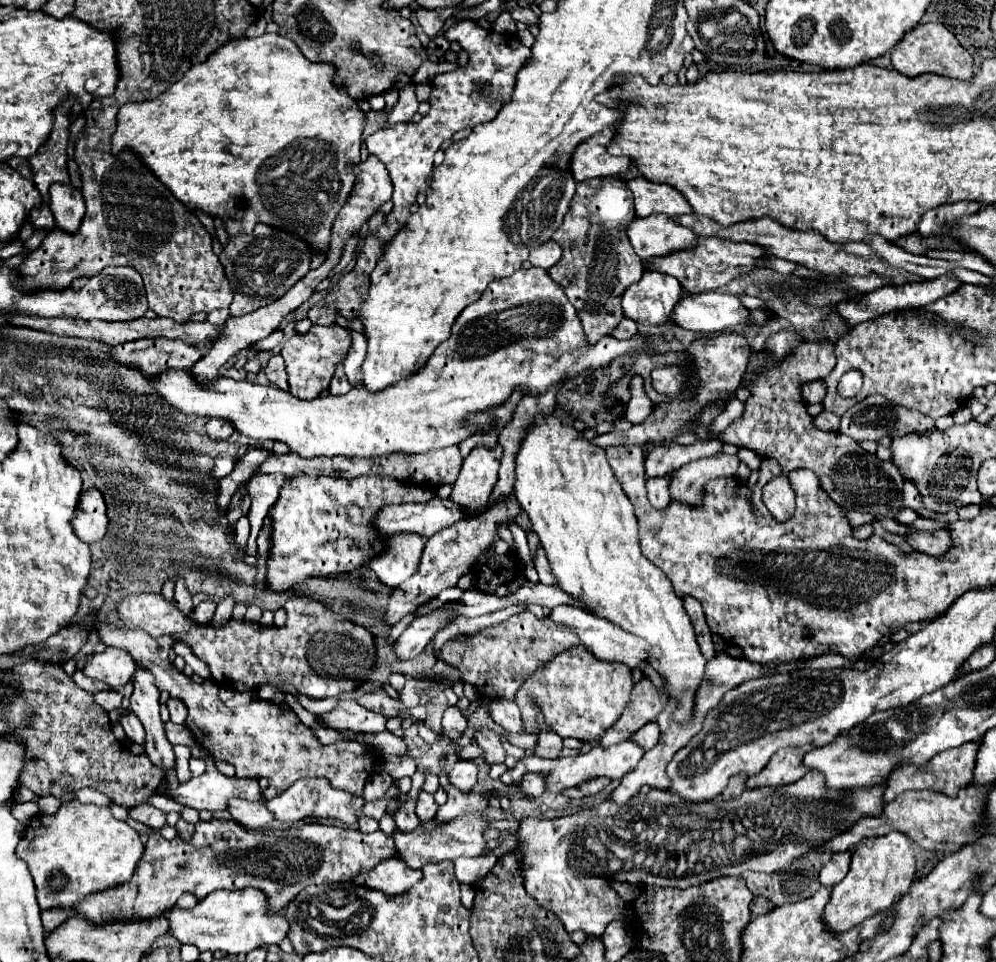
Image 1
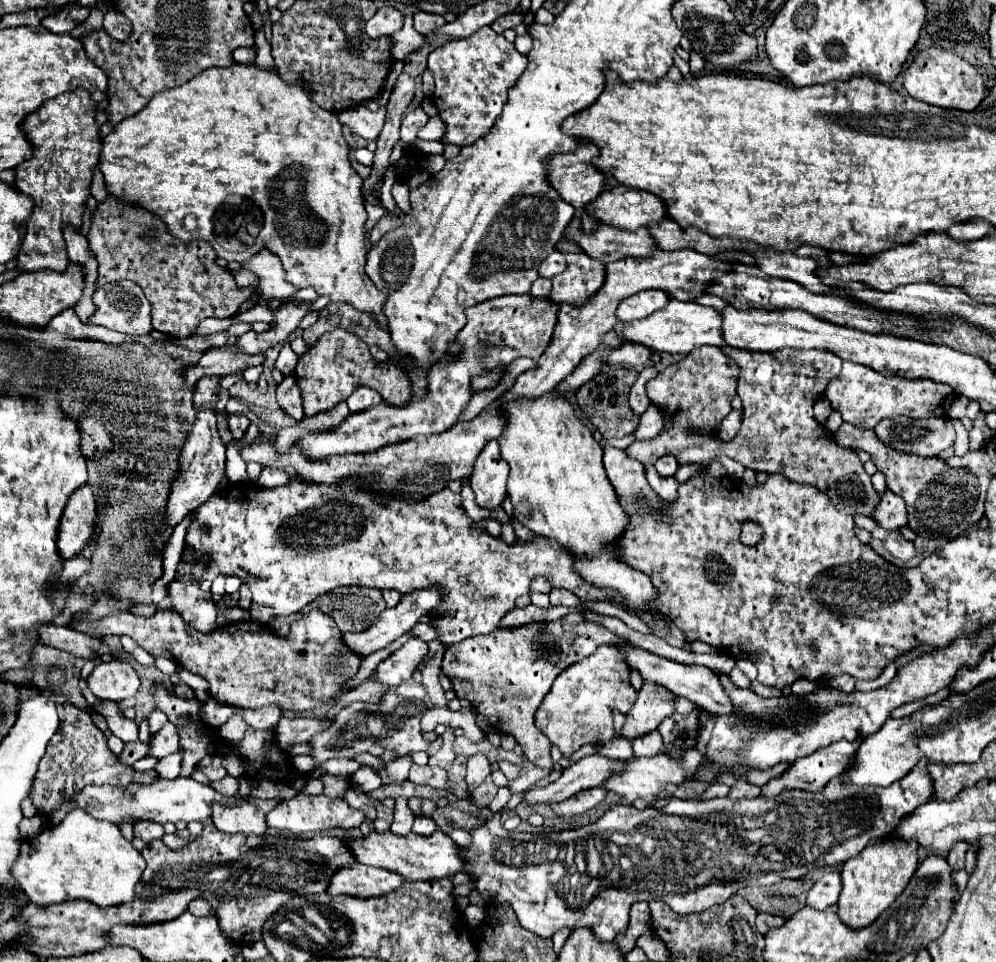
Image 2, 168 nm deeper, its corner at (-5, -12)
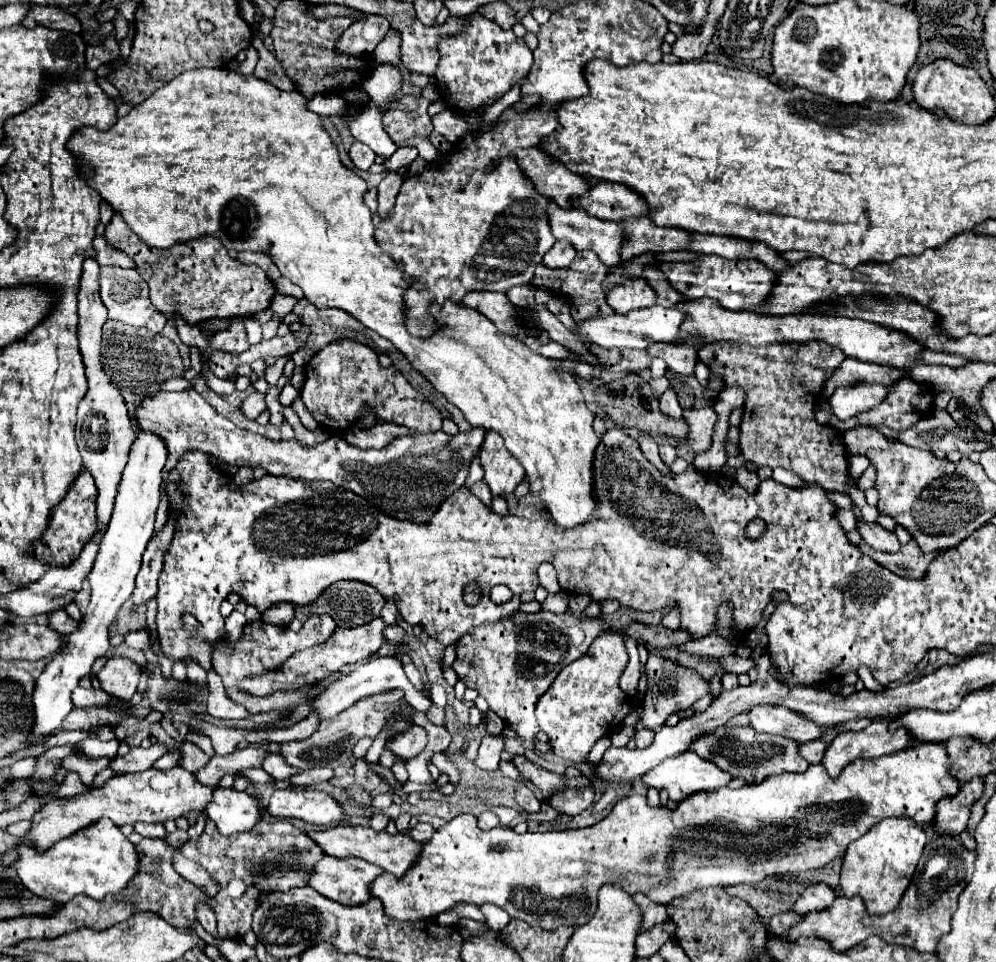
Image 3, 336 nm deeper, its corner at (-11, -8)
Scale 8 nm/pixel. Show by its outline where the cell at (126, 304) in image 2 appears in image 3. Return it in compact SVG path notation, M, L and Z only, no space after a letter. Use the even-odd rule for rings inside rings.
M101 267L101 301L109 309L109 319L121 321L133 327L145 327L151 333L161 333L167 319L151 305L149 301L149 287L141 279L135 269L121 269L121 267Z

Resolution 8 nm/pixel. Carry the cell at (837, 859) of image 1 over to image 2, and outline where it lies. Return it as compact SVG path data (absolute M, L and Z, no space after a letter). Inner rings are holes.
M837 871L823 875L817 879L817 883L807 893L807 905L813 909L819 909L819 911L827 909L827 907L837 903L839 889L841 889L841 881L839 881Z

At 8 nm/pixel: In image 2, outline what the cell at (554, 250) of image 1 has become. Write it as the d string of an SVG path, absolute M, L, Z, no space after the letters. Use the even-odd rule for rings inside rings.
M555 249L553 253L549 253L549 255L541 261L541 265L539 265L539 275L541 275L541 277L547 277L547 279L551 279L553 275L563 273L563 271L565 271L565 267L567 267L567 263L565 263L563 253L559 253L559 251Z

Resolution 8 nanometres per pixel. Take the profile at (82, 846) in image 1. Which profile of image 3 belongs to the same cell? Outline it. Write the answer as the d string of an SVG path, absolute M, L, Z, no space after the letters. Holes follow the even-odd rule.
M109 819L95 821L93 825L57 841L43 853L25 843L19 843L15 853L17 859L13 869L21 883L37 897L57 903L67 903L75 895L89 895L95 901L101 901L109 893L119 895L133 881L141 863L135 845Z

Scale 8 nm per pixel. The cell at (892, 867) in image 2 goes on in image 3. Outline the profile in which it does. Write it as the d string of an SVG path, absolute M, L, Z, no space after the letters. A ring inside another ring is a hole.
M885 819L877 825L873 825L873 829L869 829L865 833L865 837L857 839L853 845L849 845L845 857L843 857L843 867L841 867L841 893L845 897L855 897L859 895L865 903L867 913L871 915L885 915L889 911L893 911L913 873L915 867L921 859L923 847L927 843L925 831L909 819Z

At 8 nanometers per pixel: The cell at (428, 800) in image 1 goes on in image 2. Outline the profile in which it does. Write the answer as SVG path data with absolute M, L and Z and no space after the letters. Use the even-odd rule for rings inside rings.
M415 817L413 833L417 833L417 835L431 835L435 829L437 829L437 825L435 825L433 819L429 819L429 817Z

